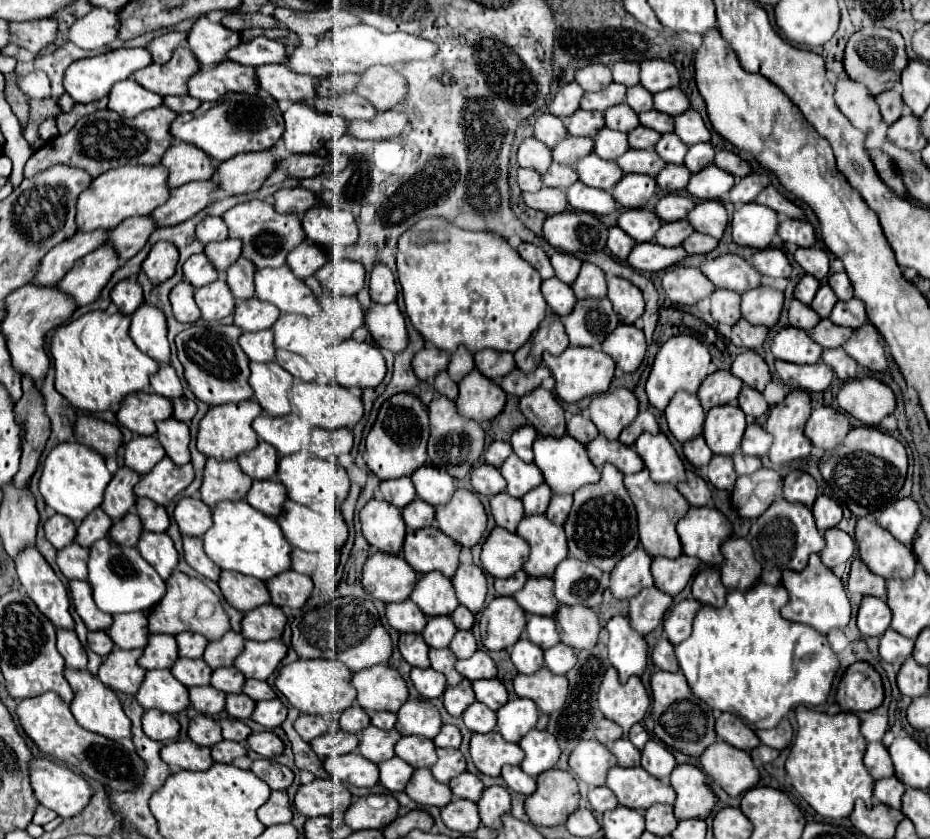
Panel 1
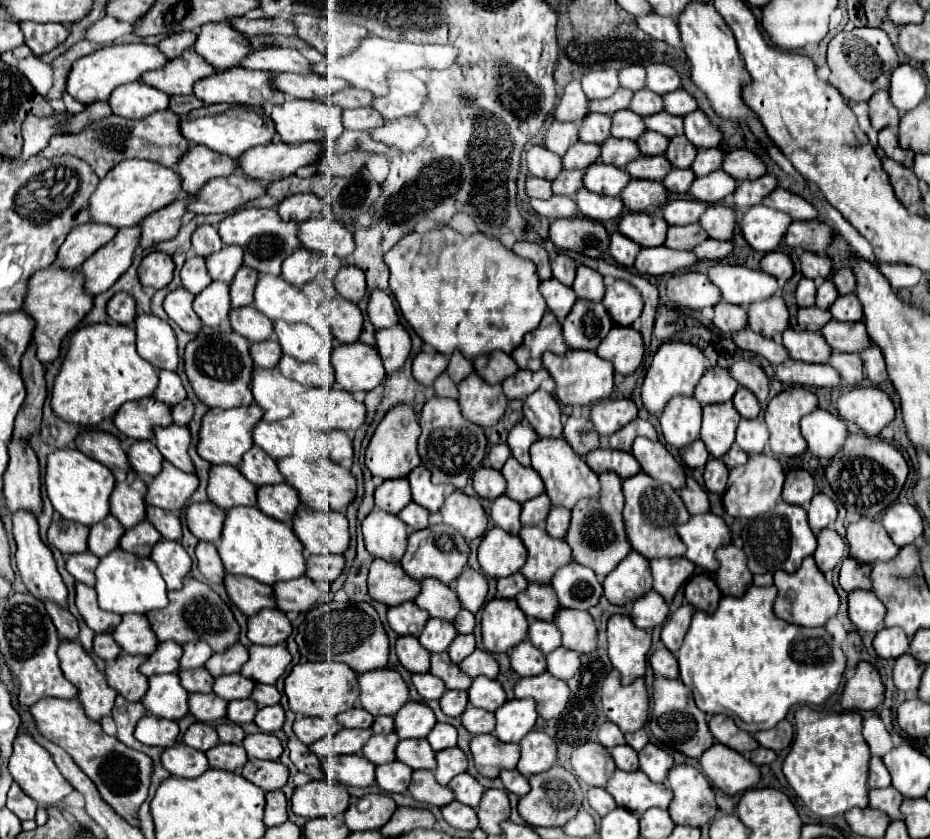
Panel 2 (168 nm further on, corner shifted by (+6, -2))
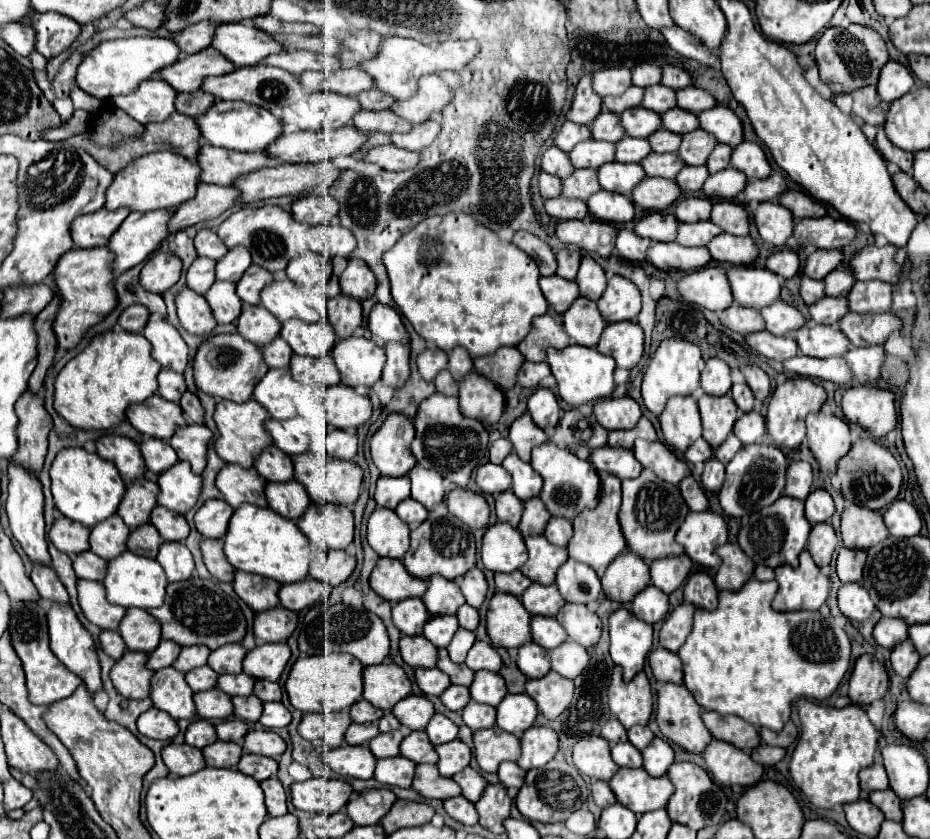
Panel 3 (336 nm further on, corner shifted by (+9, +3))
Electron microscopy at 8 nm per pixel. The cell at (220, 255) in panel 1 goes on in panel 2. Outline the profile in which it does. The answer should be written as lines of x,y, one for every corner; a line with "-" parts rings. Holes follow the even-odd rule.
225,245
221,251
211,253
205,261
213,281
229,283
235,275
235,269
239,269
243,263
243,249
239,249
239,245

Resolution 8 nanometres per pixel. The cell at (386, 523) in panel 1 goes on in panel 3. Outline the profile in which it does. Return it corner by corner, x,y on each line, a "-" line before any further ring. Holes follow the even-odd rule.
376,508
368,520
368,544
378,556
402,558
410,544
410,528
390,508

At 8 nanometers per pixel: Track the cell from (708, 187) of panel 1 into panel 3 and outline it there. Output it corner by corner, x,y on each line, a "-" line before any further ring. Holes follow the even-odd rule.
726,168
722,172
710,174
702,192
708,198
720,198
720,200
732,200
746,188
746,176
736,168

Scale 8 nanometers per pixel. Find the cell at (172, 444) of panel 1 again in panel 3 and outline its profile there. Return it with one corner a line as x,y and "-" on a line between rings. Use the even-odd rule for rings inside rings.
190,424
176,430
176,436
172,436
172,448
176,450
180,460
186,460
192,464
192,472
202,474
206,468
206,452
208,444
212,442
212,430
204,424

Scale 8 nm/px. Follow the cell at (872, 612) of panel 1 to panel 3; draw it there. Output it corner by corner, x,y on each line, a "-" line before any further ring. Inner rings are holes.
856,582
842,584
842,588
838,590
838,608
848,620
856,620
856,622
866,620
874,612
874,604
866,588
862,588

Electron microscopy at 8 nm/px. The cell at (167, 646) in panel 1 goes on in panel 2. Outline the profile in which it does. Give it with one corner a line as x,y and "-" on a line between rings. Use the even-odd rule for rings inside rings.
163,641
157,645
157,649
147,657
147,661
139,667
143,675
157,675
157,673
173,673
179,669
181,659
181,645
173,641

